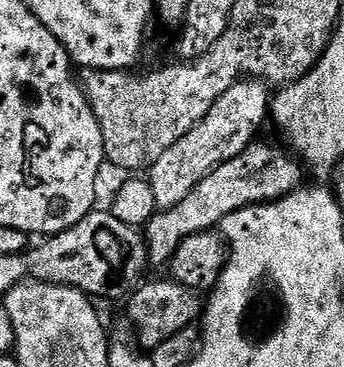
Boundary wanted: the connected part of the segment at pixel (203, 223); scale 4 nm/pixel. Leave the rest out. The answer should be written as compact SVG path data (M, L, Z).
M261 141L249 143L244 153L232 157L232 161L224 161L224 165L208 173L208 177L204 177L204 181L200 181L200 185L196 185L196 189L180 201L180 205L159 209L144 228L149 262L169 264L172 253L180 249L180 241L192 237L192 233L213 231L224 221L224 217L228 217L228 213L255 207L258 203L273 203L275 199L283 199L285 195L299 190L304 183L303 164L279 147Z

